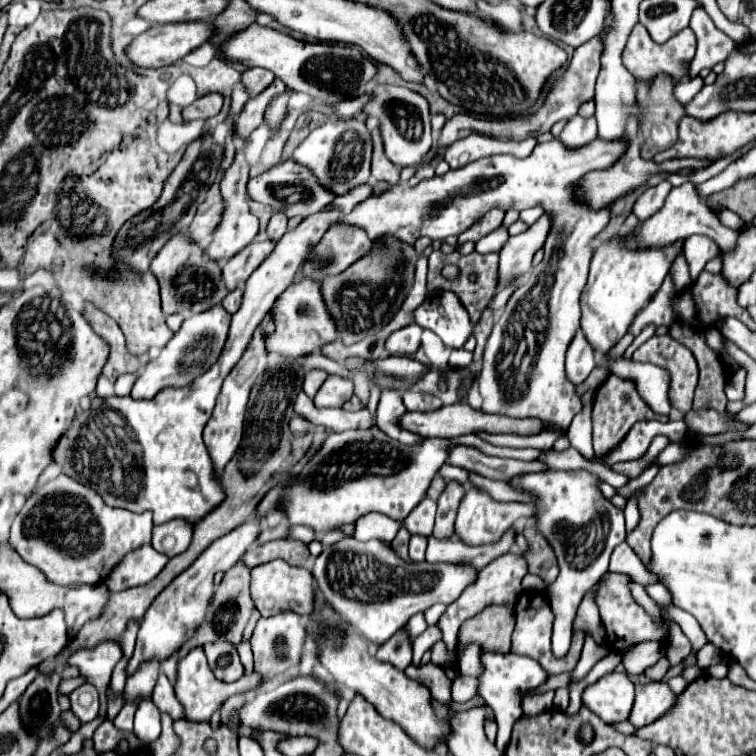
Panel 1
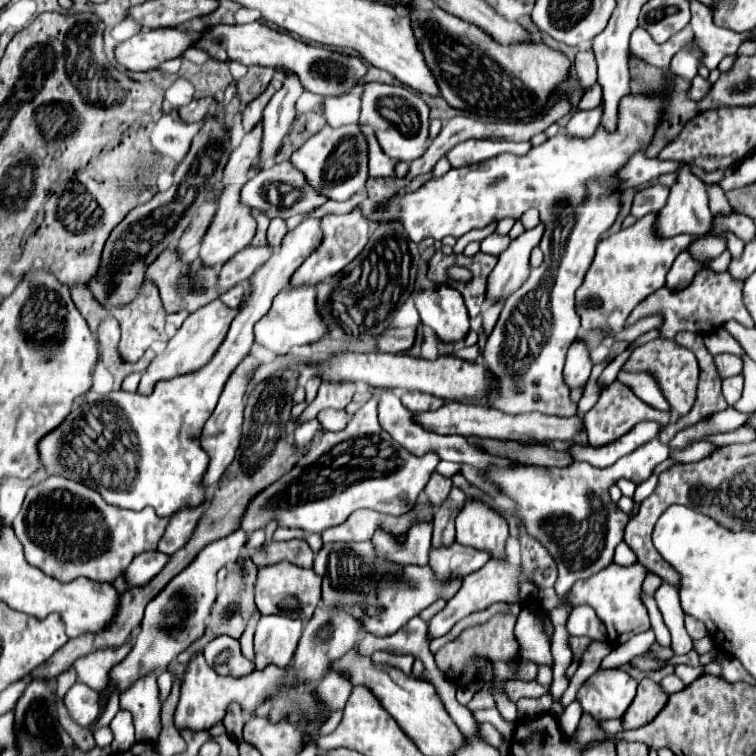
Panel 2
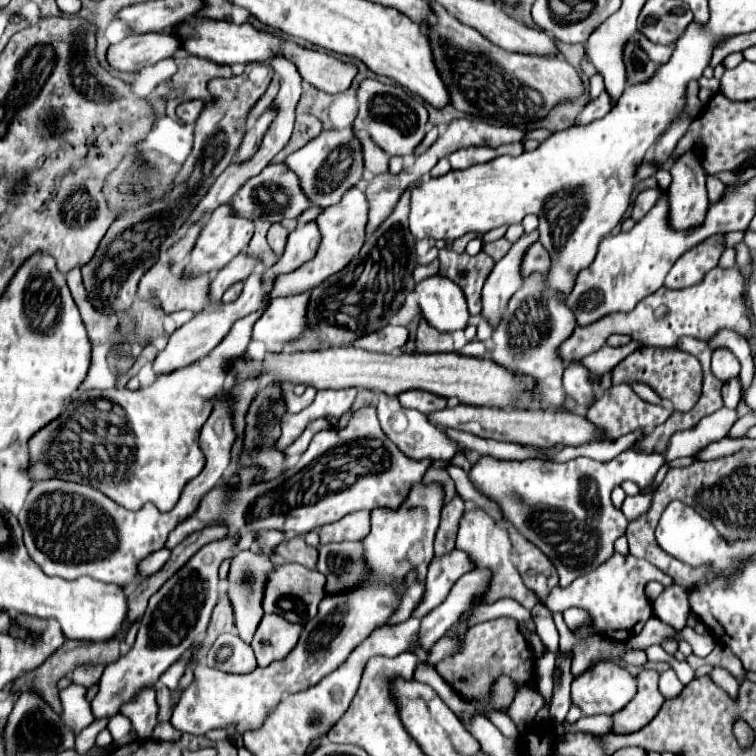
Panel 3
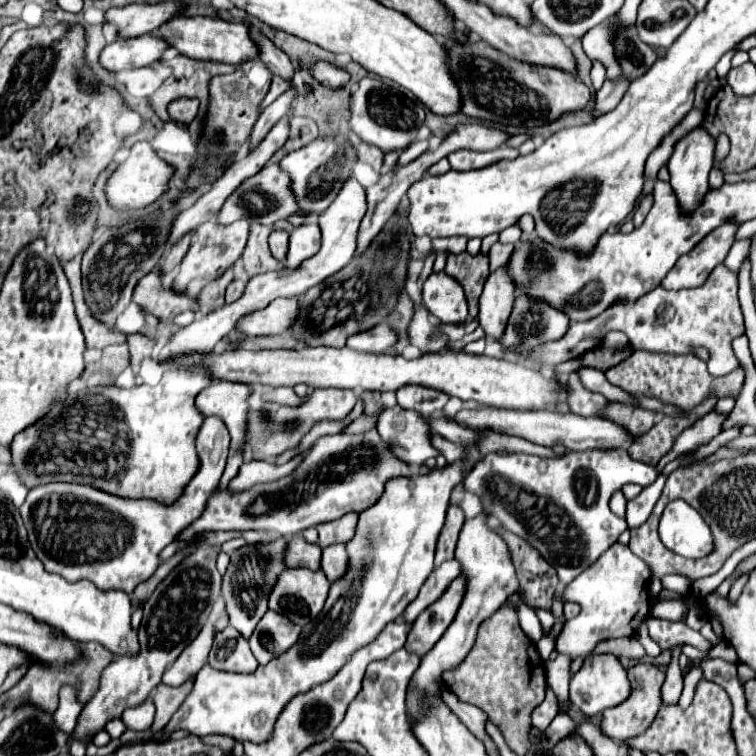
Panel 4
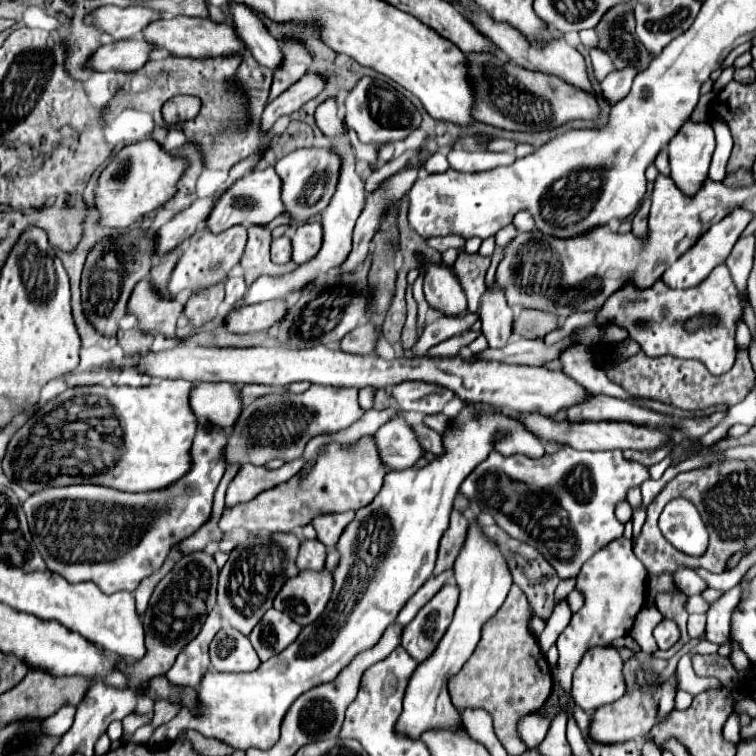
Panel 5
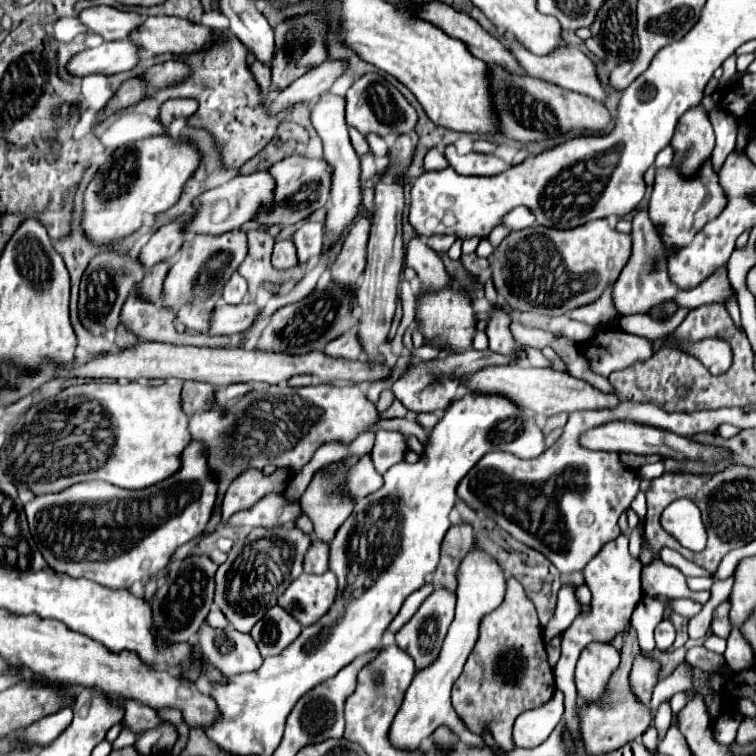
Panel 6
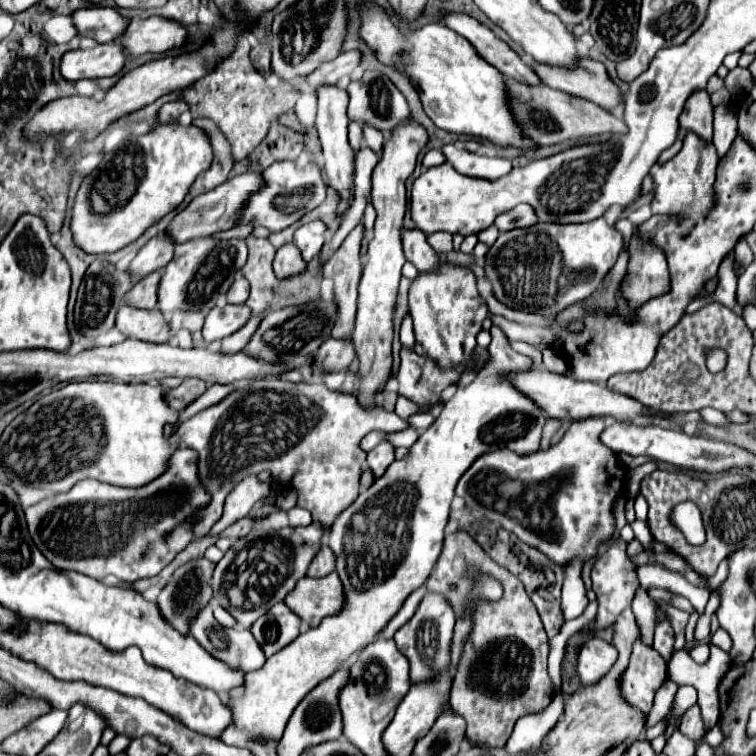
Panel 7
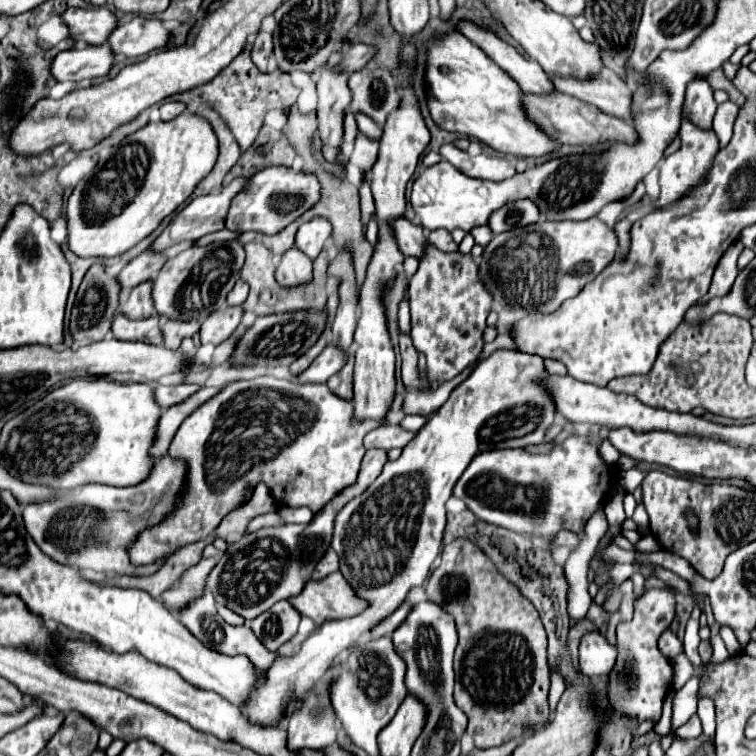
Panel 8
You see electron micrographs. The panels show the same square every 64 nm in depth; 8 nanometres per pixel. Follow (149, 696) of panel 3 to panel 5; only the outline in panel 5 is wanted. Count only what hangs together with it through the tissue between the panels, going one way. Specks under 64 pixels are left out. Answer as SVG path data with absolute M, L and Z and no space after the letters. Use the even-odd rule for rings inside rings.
M148 712L146 716L134 716L134 714L130 714L130 716L126 716L124 720L122 720L122 724L124 724L124 738L120 740L122 744L124 742L128 742L126 740L126 736L130 736L130 734L134 734L140 726L144 726L144 724L148 724L152 720L152 712Z

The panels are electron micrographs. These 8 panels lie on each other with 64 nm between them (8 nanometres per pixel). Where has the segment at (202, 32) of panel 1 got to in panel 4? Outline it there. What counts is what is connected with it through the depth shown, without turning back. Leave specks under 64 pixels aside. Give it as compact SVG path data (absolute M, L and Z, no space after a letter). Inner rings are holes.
M152 34L138 38L118 38L100 52L100 64L114 72L126 68L144 68L154 64L166 48L168 44Z

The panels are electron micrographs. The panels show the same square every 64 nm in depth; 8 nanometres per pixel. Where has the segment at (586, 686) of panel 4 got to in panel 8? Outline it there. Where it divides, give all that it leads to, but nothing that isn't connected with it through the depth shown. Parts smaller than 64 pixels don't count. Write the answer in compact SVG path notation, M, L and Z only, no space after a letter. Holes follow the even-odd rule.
M586 632L580 638L580 672L596 678L608 674L616 662L616 648L598 632Z

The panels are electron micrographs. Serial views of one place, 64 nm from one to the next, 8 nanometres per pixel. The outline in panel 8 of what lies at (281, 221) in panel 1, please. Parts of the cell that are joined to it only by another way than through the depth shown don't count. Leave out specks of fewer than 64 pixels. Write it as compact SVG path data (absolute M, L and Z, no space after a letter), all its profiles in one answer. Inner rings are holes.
M288 250L276 270L276 280L282 288L296 288L308 284L312 278L312 260L300 250Z

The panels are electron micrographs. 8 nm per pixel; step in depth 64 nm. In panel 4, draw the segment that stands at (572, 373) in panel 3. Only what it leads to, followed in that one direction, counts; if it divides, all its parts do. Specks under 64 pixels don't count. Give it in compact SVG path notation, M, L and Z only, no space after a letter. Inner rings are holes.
M570 374L568 378L568 406L572 412L582 416L598 416L606 404L610 404L602 394L586 390L576 374Z

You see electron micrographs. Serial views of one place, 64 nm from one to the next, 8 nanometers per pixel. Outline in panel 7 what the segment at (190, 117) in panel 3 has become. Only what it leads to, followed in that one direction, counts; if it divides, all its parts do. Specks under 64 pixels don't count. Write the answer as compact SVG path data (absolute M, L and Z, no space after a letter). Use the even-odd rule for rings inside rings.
M183 100L167 102L158 112L161 124L169 124L172 120L176 120L183 112L188 111L189 106Z

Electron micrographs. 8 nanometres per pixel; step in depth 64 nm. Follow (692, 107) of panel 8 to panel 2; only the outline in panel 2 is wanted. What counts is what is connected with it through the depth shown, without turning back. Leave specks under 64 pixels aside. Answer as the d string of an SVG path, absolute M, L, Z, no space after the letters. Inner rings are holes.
M682 164L676 172L676 182L670 188L670 196L666 206L658 214L658 234L660 236L676 236L676 234L706 234L712 226L712 212L708 208L706 184L692 172L690 164Z

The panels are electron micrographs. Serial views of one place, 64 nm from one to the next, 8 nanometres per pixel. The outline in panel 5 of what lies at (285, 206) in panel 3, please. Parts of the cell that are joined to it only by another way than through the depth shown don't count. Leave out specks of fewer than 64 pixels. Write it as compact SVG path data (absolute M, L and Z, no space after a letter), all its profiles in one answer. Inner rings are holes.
M272 166L266 170L258 170L258 172L250 172L250 174L242 176L238 180L238 184L230 186L216 200L210 216L204 222L204 228L218 234L218 232L224 232L226 228L236 226L236 224L242 224L246 228L250 224L268 224L270 220L274 220L276 216L280 216L284 212L284 204L280 200L280 186L282 186L282 182Z

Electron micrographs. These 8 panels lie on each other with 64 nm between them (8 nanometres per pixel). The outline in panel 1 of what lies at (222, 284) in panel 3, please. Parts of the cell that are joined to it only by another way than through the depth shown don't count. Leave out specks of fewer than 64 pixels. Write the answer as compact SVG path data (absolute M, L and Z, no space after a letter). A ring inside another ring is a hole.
M266 233L258 234L252 244L248 244L242 252L232 256L222 266L222 278L226 286L236 286L238 282L246 282L250 274L270 256L274 250L274 242L268 240Z

